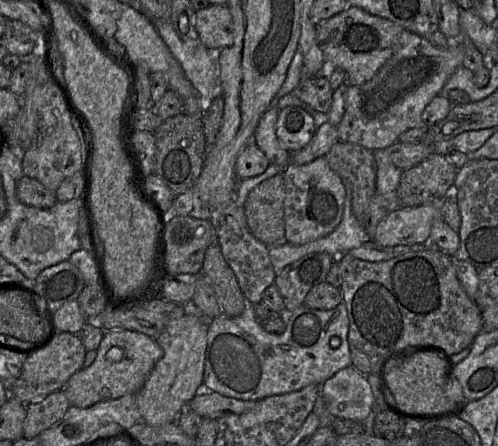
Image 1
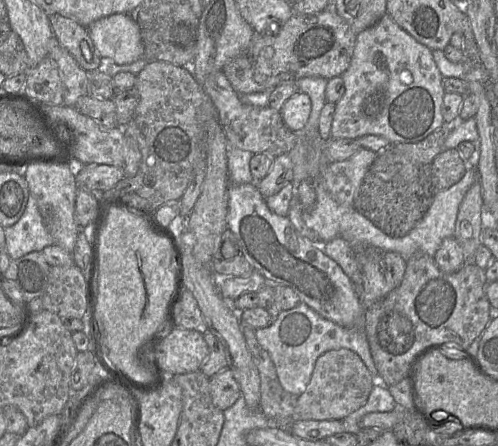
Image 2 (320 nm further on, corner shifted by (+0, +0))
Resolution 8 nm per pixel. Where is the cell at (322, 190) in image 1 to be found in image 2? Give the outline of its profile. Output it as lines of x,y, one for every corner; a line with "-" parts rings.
385,13
374,25
357,34
350,64
341,77
344,82
345,91
335,106
331,127
331,138
333,139
358,139
364,135
378,135
386,138
391,144
418,142
443,125
444,119
441,113
443,96
445,93
442,82
443,76
433,59
432,50
416,41
411,35
400,28
387,13

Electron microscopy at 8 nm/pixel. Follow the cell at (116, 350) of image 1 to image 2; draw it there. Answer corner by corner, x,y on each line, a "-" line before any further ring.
177,327
157,347
156,358
167,376
200,370
209,354
203,334

